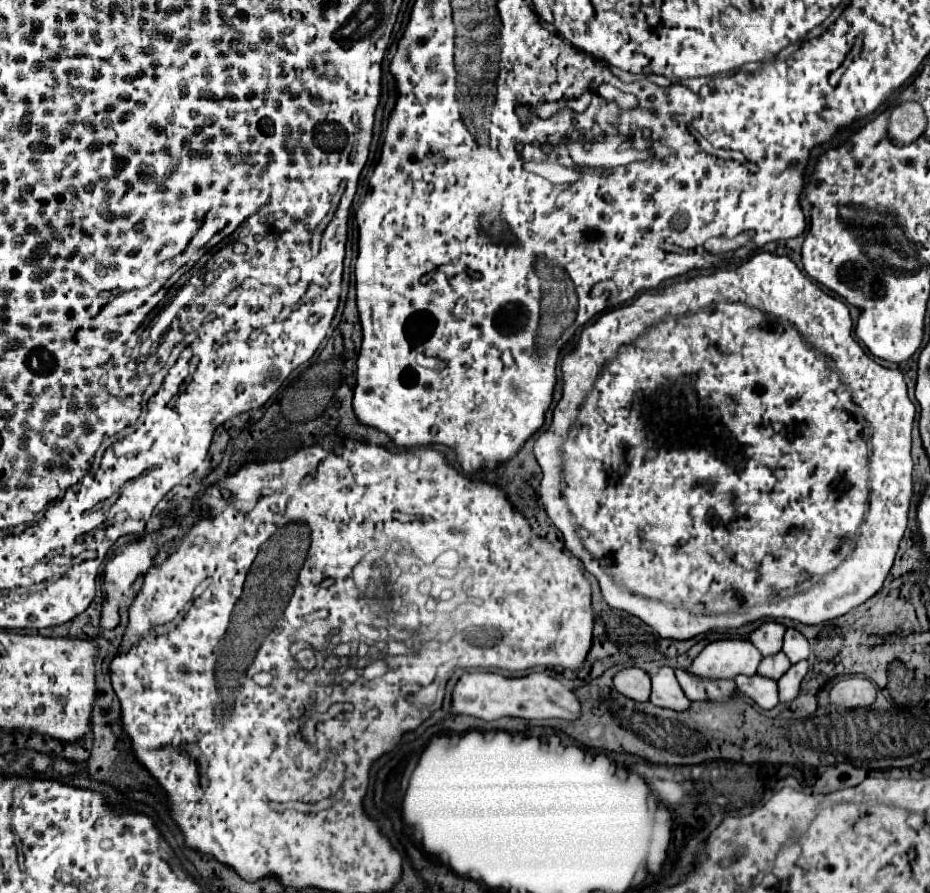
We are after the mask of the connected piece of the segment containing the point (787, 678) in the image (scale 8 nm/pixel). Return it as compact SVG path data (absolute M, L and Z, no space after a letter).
M798 661L798 663L794 663L794 665L778 679L780 701L792 701L792 699L798 695L800 681L804 679L806 671L808 671L808 661Z

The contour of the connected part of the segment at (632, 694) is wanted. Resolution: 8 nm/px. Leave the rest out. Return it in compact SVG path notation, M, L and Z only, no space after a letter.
M624 667L614 675L612 681L622 695L634 701L648 701L650 697L650 677L638 667Z

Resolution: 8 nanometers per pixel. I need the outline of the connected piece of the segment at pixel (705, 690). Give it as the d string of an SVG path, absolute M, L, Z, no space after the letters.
M674 669L676 679L684 691L684 695L690 701L702 701L702 699L728 699L736 691L734 681L722 681L722 679L704 679L698 675L692 675L686 669Z

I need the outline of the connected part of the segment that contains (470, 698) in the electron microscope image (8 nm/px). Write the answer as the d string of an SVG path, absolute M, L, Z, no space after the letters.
M466 671L458 679L452 691L452 713L472 715L484 721L494 721L504 715L522 717L522 719L576 719L578 717L578 699L574 693L558 683L546 673L528 673L524 677L504 677L490 671Z

